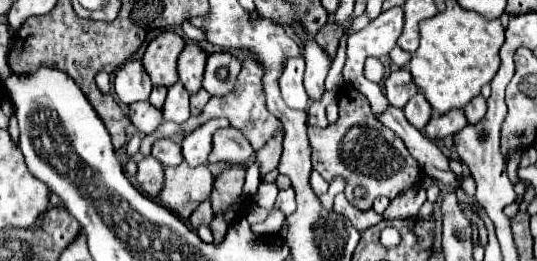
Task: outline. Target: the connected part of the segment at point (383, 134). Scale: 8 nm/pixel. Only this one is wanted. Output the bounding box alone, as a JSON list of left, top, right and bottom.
[309,86,423,210]

